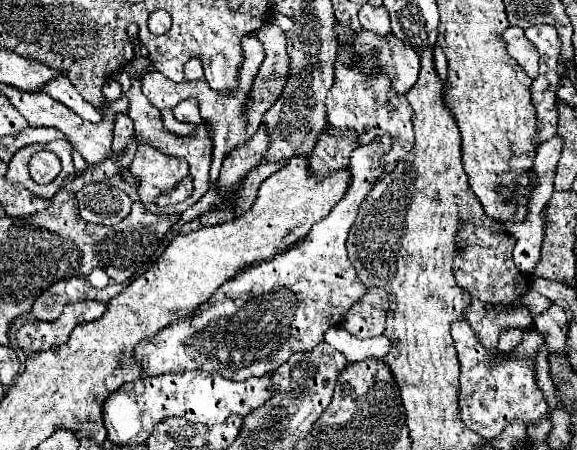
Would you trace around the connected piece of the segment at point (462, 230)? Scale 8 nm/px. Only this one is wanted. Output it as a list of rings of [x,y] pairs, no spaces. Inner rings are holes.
[[[459,224],[455,244],[459,250],[453,258],[453,274],[457,286],[461,286],[461,290],[465,290],[471,296],[471,304],[467,306],[467,312],[463,316],[475,330],[479,342],[483,342],[483,348],[487,348],[489,354],[497,354],[497,338],[503,330],[509,328],[529,330],[533,326],[529,308],[521,304],[521,298],[529,292],[531,284],[529,278],[523,276],[519,268],[513,264],[511,256],[515,238],[485,226]]]

